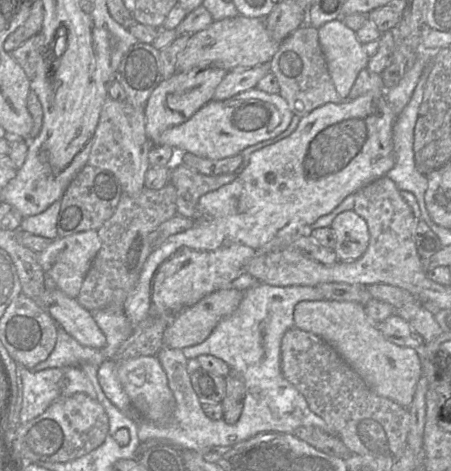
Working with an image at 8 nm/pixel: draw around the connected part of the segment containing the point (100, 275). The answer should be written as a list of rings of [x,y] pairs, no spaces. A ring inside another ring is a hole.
[[[171,183],[160,190],[151,190],[144,187],[133,196],[122,193],[114,214],[97,230],[101,240],[101,248],[96,254],[76,298],[82,307],[91,312],[97,310],[124,312],[125,302],[134,291],[143,266],[154,249],[150,243],[150,234],[160,224],[177,214],[176,199],[177,192]]]

